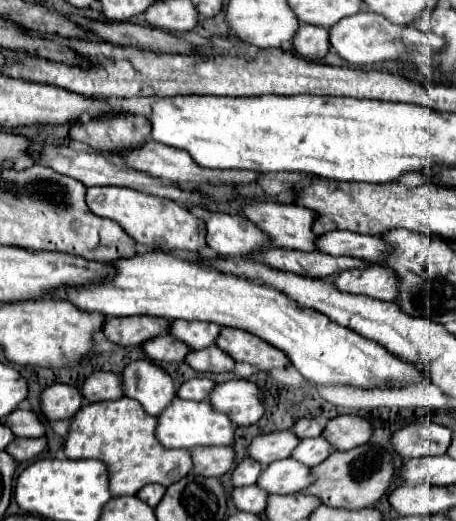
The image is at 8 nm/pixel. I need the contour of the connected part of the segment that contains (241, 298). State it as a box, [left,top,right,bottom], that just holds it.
[52,251,426,389]

